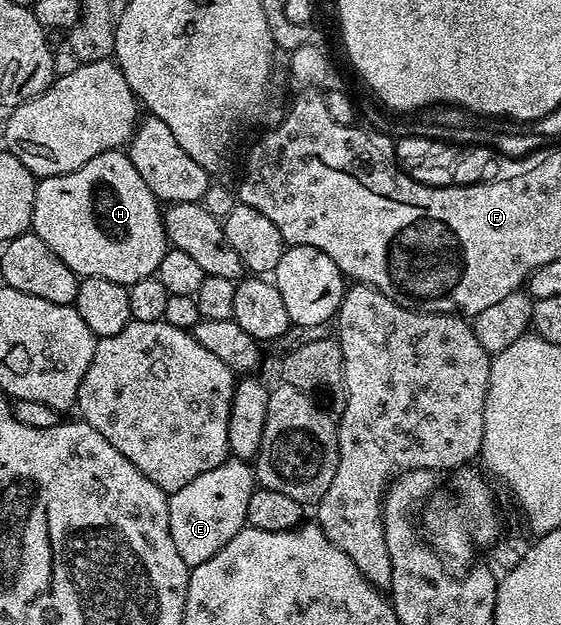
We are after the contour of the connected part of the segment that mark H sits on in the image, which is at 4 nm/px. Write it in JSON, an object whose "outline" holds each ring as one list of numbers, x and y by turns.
{"outline":[[110,149,101,155,93,155,89,163,77,167,77,171,62,173,60,177,45,177,36,184,31,229,80,279,96,277,109,279,118,285,131,285,146,277,156,276,159,264,169,248,167,233,163,230,161,205,145,187,145,179,137,175,131,158,126,152]]}

